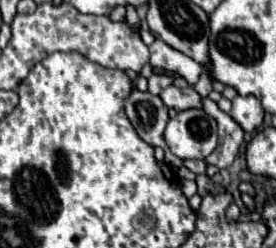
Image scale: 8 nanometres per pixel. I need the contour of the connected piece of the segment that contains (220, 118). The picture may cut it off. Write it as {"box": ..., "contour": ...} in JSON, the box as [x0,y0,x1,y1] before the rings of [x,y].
{"box":[201,97,245,169],"contour":[[[203,97],[201,103],[203,103],[203,111],[207,115],[213,115],[219,123],[219,145],[203,161],[209,163],[209,165],[217,165],[219,169],[229,167],[233,163],[233,159],[237,157],[239,147],[241,147],[243,137],[245,137],[243,129],[227,113],[223,113],[223,111],[231,110],[232,103],[225,97],[222,97],[218,103],[213,103],[209,97]]]}

